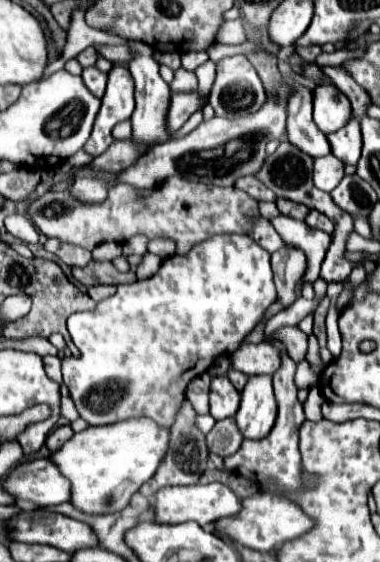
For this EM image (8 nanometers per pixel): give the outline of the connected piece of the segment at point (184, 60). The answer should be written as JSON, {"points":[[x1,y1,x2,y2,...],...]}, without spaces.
{"points":[[188,51,181,54,181,65,183,68,194,71,209,59,206,51]]}

